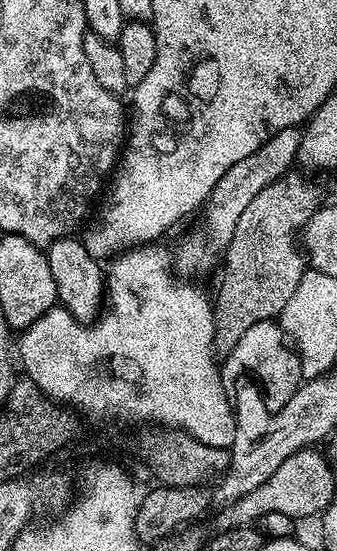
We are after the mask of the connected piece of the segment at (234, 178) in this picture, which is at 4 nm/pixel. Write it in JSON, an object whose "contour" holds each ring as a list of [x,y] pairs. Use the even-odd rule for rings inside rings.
{"contour":[[[293,126],[285,128],[274,134],[268,142],[261,144],[261,148],[253,152],[253,156],[237,160],[237,164],[233,164],[233,168],[229,168],[229,172],[225,172],[225,176],[217,180],[201,210],[203,234],[189,235],[180,244],[179,251],[174,251],[173,266],[180,275],[195,276],[191,274],[207,274],[214,266],[216,269],[217,259],[226,251],[229,240],[233,240],[233,228],[237,228],[237,219],[241,217],[241,212],[245,212],[245,208],[253,200],[253,196],[261,192],[261,188],[273,184],[296,165],[302,139],[302,129]]]}

